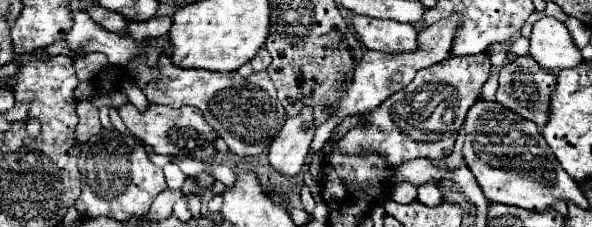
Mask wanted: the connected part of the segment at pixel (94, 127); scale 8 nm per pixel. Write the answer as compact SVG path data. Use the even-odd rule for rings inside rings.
M87 98L85 102L81 100L77 104L77 114L79 114L79 124L77 124L77 130L75 130L75 136L77 136L77 142L79 144L85 144L89 140L89 136L101 132L101 122L99 122L99 112L97 108L91 106L91 98Z

